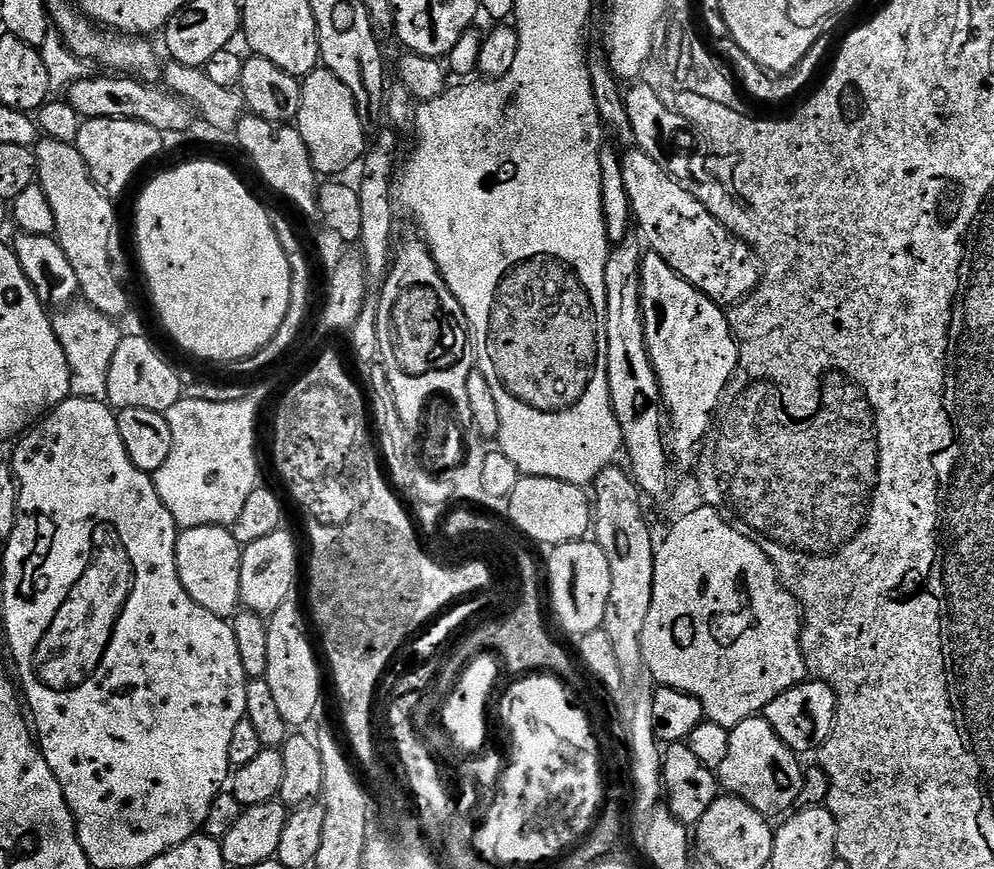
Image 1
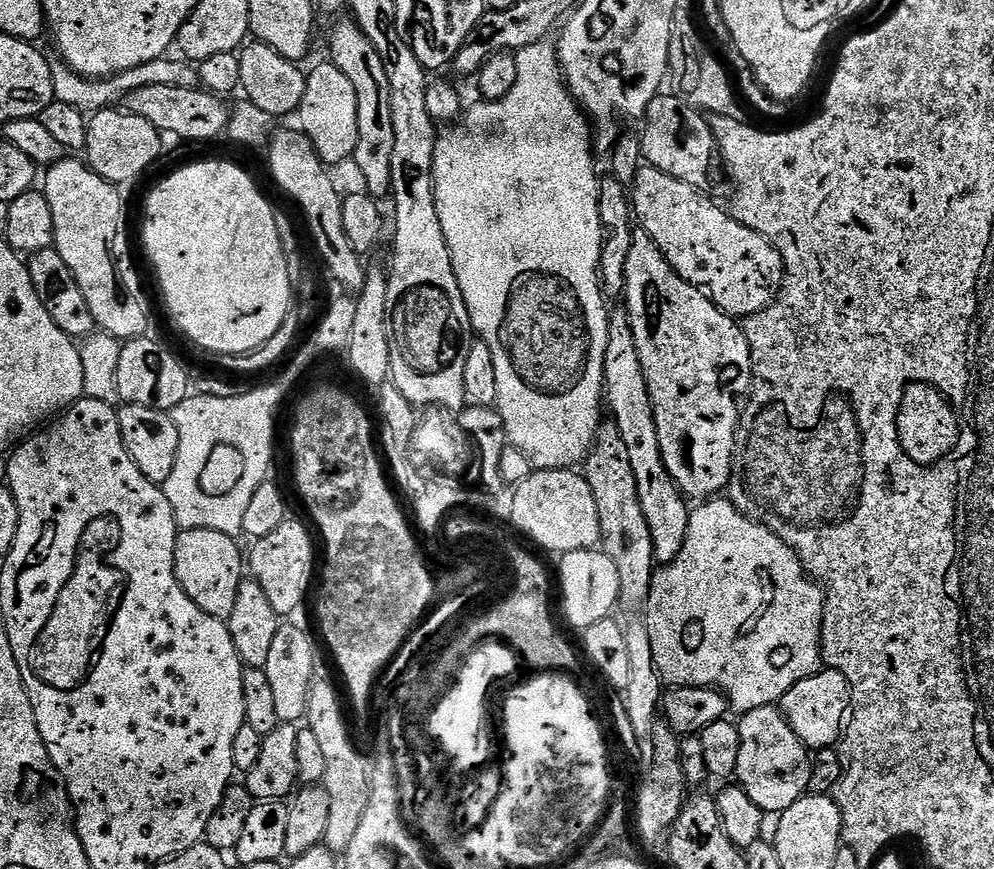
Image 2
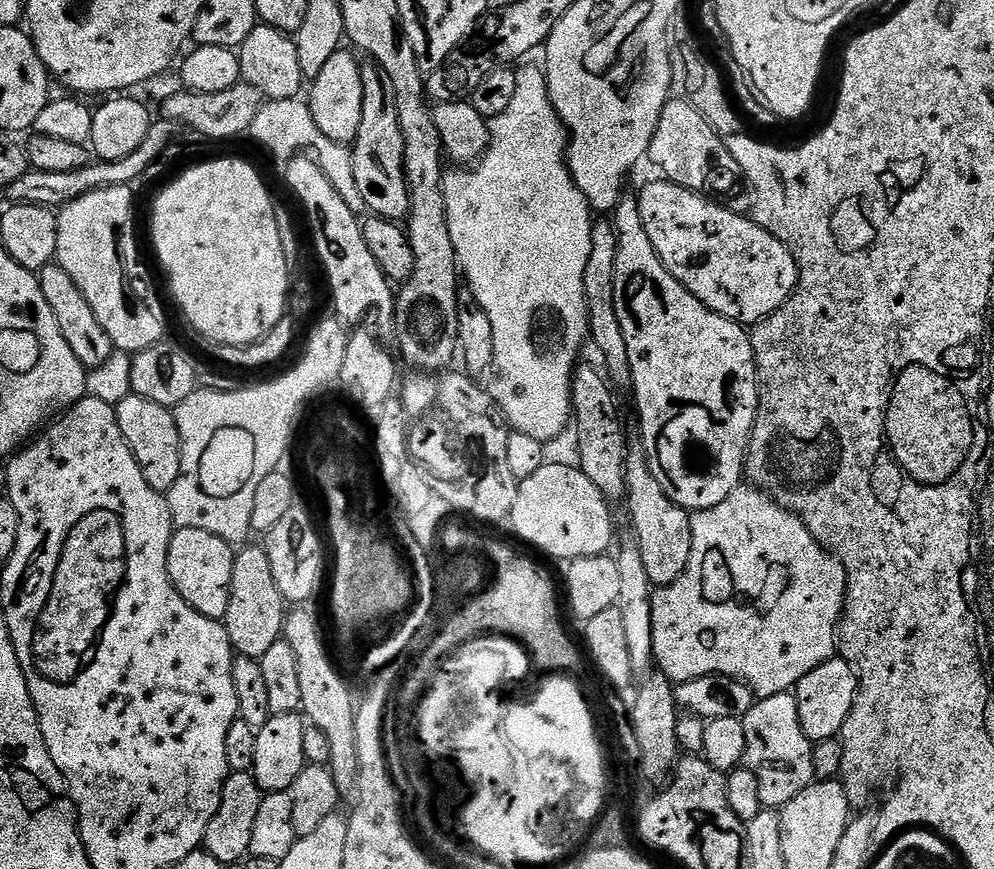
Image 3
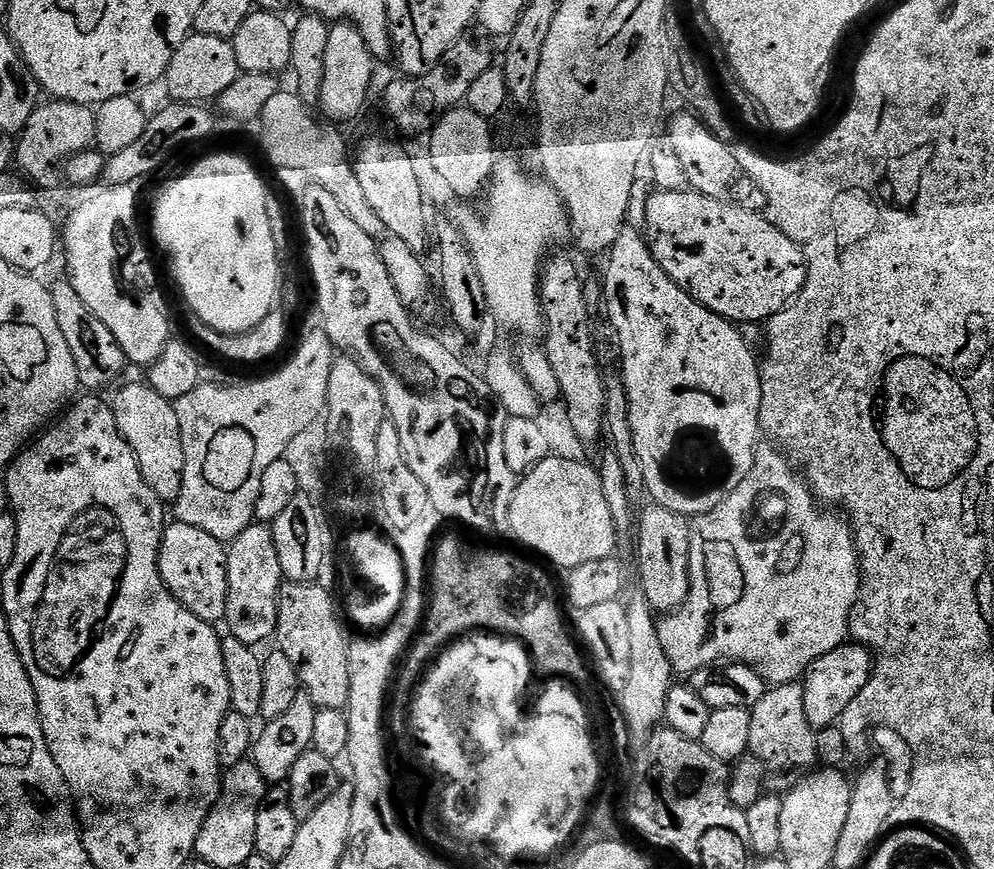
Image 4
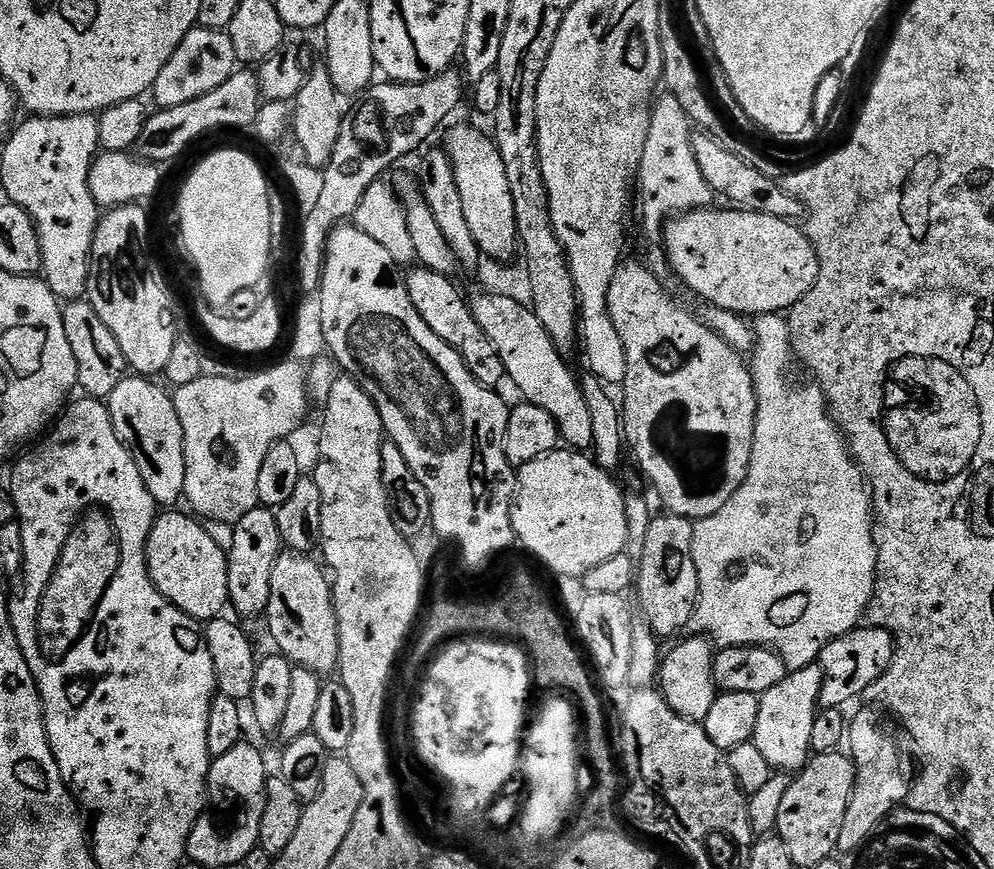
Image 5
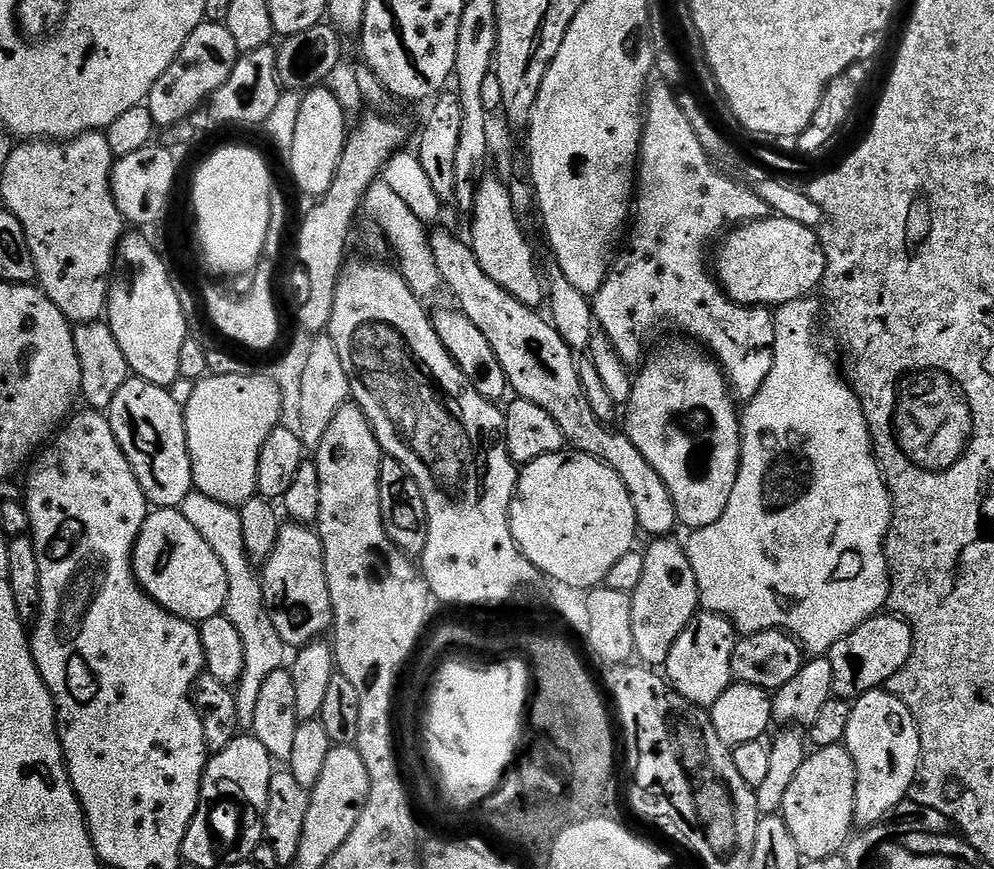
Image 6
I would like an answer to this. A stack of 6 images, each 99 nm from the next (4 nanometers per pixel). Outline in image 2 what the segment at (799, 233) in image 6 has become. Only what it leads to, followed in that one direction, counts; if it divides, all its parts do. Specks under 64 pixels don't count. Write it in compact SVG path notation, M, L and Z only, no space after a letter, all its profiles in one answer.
M651 166L640 167L630 185L631 211L639 227L656 243L670 267L683 280L706 293L710 302L714 302L714 306L721 308L727 316L747 318L758 314L776 299L784 282L784 263L770 241L762 238L762 234L742 226L742 222L738 222L731 211L724 209L723 212L712 198Z

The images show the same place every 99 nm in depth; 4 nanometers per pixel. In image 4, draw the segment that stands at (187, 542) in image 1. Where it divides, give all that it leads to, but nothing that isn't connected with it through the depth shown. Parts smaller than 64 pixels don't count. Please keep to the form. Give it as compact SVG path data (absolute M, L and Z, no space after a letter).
M179 522L169 523L165 527L164 537L160 543L160 573L162 574L162 582L168 587L170 594L174 594L174 598L178 602L182 602L182 606L186 606L186 610L190 610L190 614L202 618L210 625L223 621L226 614L226 590L228 589L228 583L226 582L227 561L228 553L225 545L221 541L210 538L210 534L206 534L206 530L198 530L198 526L186 526Z

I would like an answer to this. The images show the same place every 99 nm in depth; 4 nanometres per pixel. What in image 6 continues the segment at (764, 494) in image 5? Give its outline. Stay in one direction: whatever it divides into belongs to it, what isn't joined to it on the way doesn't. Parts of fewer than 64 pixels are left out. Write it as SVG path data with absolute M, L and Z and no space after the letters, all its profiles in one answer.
M805 298L786 302L775 309L774 346L772 347L772 365L770 374L762 382L758 394L743 405L740 417L740 469L734 482L734 491L730 493L730 502L718 522L705 528L687 533L686 551L690 566L694 566L694 578L700 591L700 608L724 616L735 626L737 633L764 632L774 628L787 632L800 644L809 657L824 658L828 651L846 634L862 626L872 616L885 611L888 593L892 590L892 580L888 576L888 559L884 553L884 542L888 538L888 527L892 524L892 495L888 483L884 480L884 471L876 461L876 451L872 448L872 435L860 405L860 399L847 379L836 369L836 364L816 345L816 315L822 308L815 299Z

